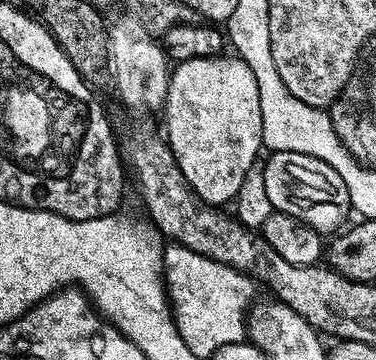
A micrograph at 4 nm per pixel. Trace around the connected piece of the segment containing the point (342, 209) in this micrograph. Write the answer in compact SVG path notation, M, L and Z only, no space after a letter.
M299 152L273 153L266 159L263 175L264 189L275 212L292 215L318 233L330 235L337 232L346 223L347 215L351 214L350 196L344 179L314 156Z

